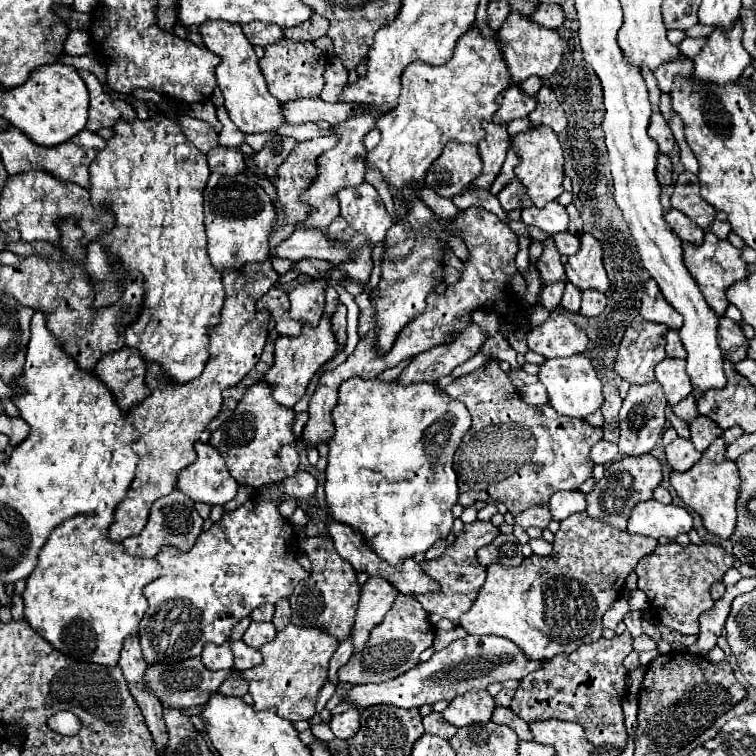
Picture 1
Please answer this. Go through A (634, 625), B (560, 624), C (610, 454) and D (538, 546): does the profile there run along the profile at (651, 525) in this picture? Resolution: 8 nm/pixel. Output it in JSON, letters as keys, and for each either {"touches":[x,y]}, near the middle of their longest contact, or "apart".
{"A":"apart","B":{"touches":[641,535]},"C":"apart","D":"apart"}

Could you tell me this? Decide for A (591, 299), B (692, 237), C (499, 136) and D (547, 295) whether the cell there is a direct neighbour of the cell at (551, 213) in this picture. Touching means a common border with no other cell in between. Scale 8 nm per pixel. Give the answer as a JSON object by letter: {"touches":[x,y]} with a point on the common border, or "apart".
{"A":"apart","B":"apart","C":"apart","D":"apart"}

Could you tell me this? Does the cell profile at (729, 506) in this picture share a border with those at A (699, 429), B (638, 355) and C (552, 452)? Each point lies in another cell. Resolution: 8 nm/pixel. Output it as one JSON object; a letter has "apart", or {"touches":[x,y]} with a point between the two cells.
{"A":{"touches":[711,443]},"B":"apart","C":"apart"}

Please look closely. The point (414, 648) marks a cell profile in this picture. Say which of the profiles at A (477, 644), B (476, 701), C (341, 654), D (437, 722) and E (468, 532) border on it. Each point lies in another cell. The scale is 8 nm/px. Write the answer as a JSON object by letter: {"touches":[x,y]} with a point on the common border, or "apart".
{"A":{"touches":[388,680]},"B":"apart","C":{"touches":[341,666]},"D":"apart","E":{"touches":[421,605]}}

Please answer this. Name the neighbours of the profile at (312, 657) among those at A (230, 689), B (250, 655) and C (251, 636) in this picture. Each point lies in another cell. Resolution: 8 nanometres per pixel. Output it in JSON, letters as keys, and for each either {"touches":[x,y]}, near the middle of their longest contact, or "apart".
{"A":{"touches":[246,679]},"B":{"touches":[257,665]},"C":{"touches":[269,642]}}

